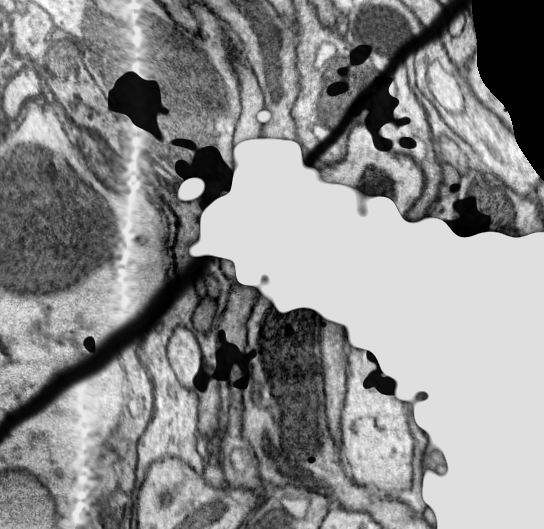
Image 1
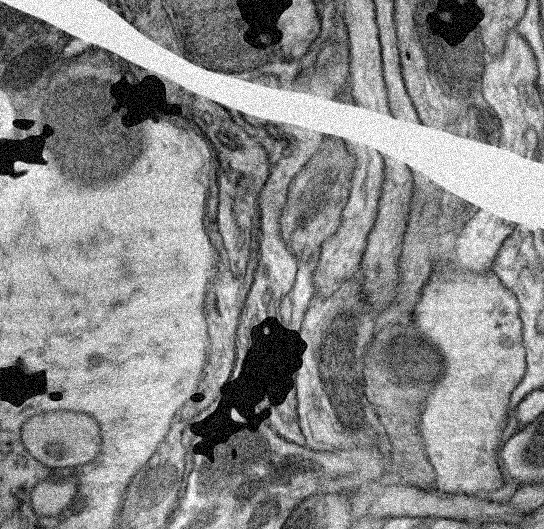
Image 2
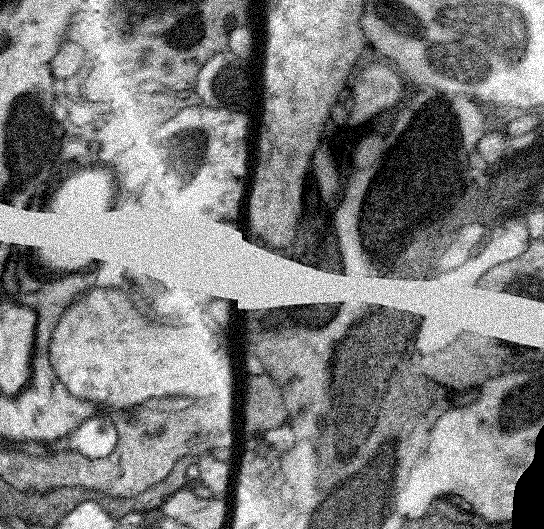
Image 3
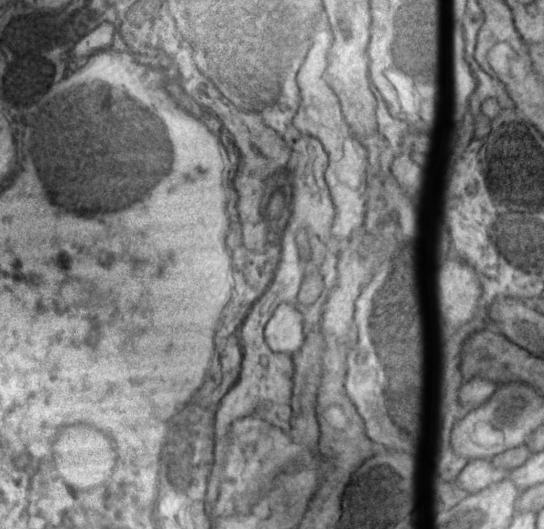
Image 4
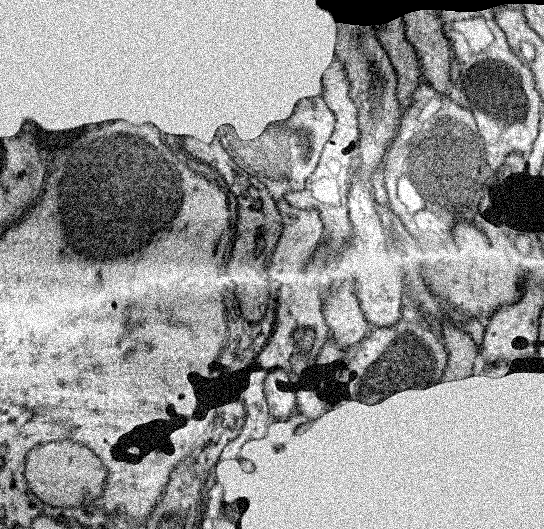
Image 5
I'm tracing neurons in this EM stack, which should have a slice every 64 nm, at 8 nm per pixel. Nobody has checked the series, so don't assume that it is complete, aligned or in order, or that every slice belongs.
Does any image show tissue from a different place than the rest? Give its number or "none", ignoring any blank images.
3

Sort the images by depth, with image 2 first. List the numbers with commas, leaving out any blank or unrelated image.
2, 5, 1, 4

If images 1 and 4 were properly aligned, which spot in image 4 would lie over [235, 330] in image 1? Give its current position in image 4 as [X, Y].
[341, 307]

